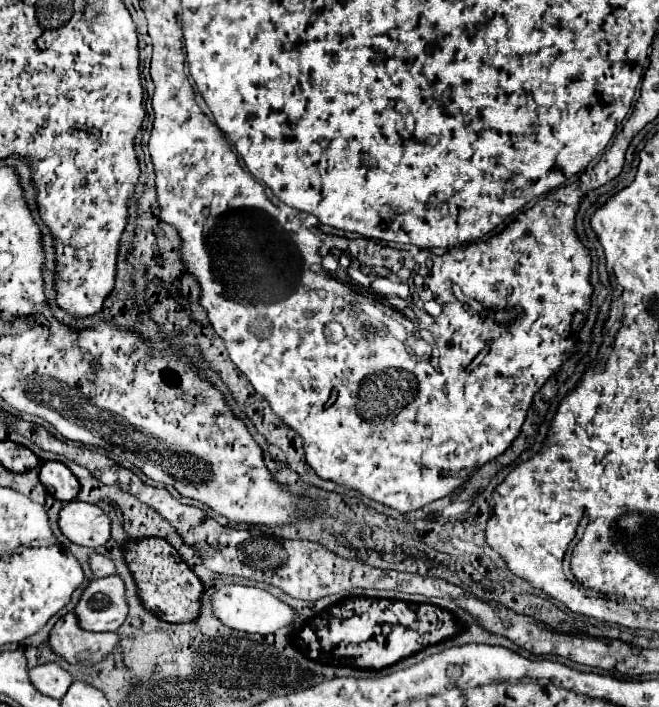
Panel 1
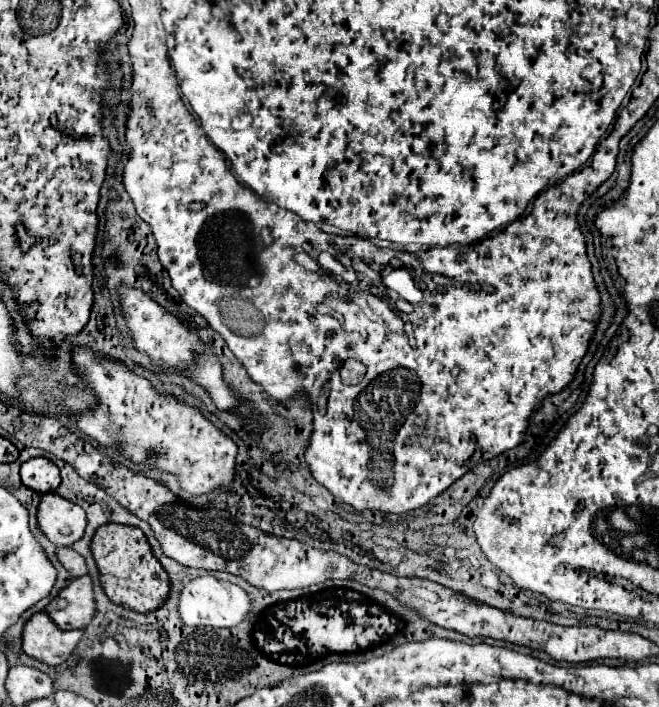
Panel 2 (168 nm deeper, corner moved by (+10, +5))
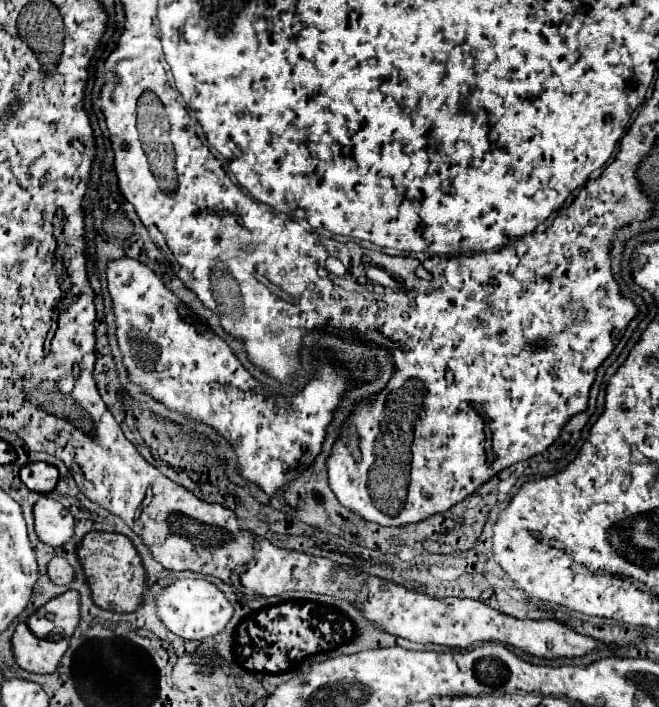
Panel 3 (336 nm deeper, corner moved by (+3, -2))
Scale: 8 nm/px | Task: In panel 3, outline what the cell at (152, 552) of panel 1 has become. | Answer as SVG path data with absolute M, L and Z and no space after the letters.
M86 533L82 543L76 547L78 559L84 569L84 577L92 591L92 601L108 611L128 613L140 605L140 597L144 591L144 567L140 567L140 557L128 541L126 535L120 533Z

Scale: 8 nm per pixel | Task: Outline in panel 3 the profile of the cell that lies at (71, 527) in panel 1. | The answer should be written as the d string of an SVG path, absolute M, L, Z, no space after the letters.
M40 497L34 505L34 531L42 543L60 547L74 535L74 517L58 501Z

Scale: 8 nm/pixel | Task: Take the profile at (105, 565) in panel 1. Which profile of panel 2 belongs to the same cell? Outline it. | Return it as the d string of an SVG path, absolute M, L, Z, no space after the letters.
M57 548L57 558L59 562L69 570L71 576L83 576L87 574L87 564L81 554L77 554L73 548Z

